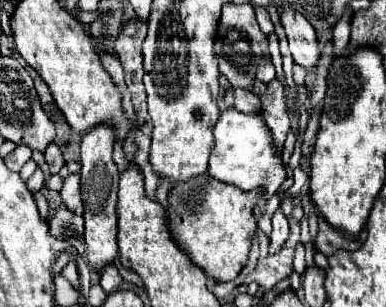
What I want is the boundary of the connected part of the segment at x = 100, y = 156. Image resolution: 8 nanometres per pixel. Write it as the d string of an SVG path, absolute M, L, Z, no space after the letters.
M99 125L83 135L81 143L81 199L83 199L83 219L85 219L85 245L87 245L87 259L89 263L101 271L107 263L119 255L117 247L117 185L119 185L119 171L111 159L115 131L111 125Z

